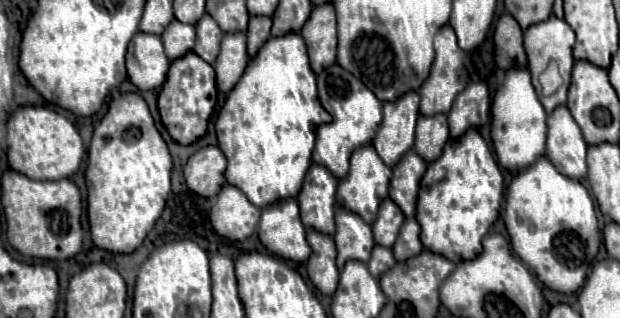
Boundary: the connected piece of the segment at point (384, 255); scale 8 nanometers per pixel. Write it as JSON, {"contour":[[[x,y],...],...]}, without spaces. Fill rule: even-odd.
{"contour":[[[374,245],[374,251],[372,251],[372,257],[370,257],[370,263],[368,263],[368,271],[374,275],[374,277],[380,277],[382,273],[386,273],[388,269],[394,267],[394,255],[392,255],[392,249],[388,247],[378,247]]]}

